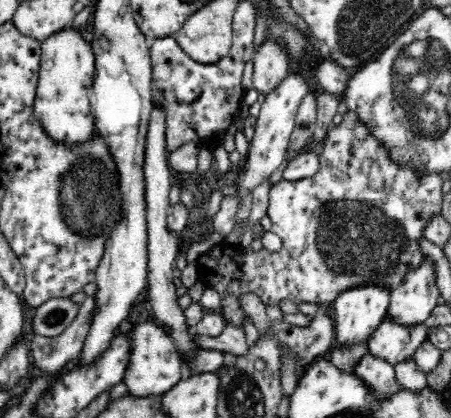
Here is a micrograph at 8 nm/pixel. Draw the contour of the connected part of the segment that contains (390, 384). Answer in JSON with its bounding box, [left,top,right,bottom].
[354,352,397,398]

